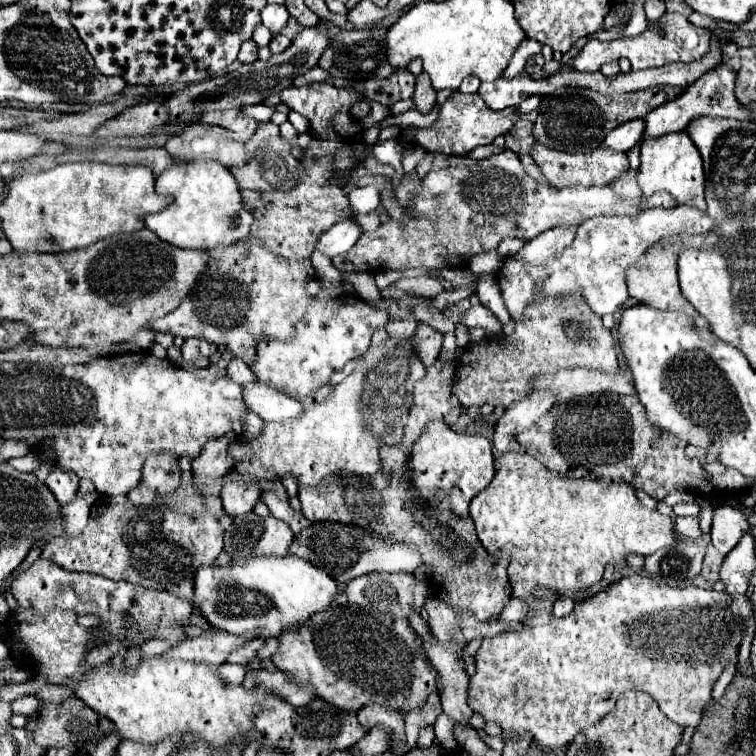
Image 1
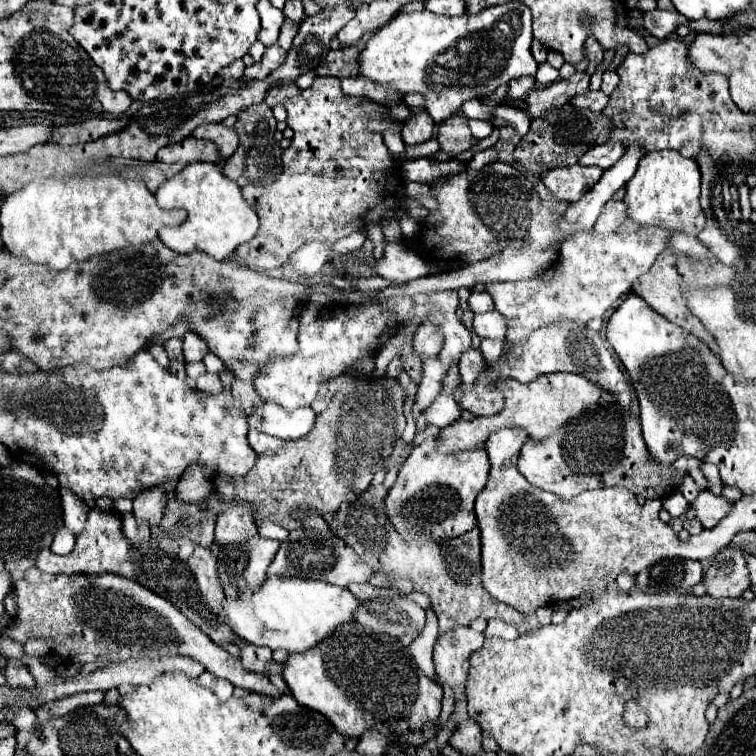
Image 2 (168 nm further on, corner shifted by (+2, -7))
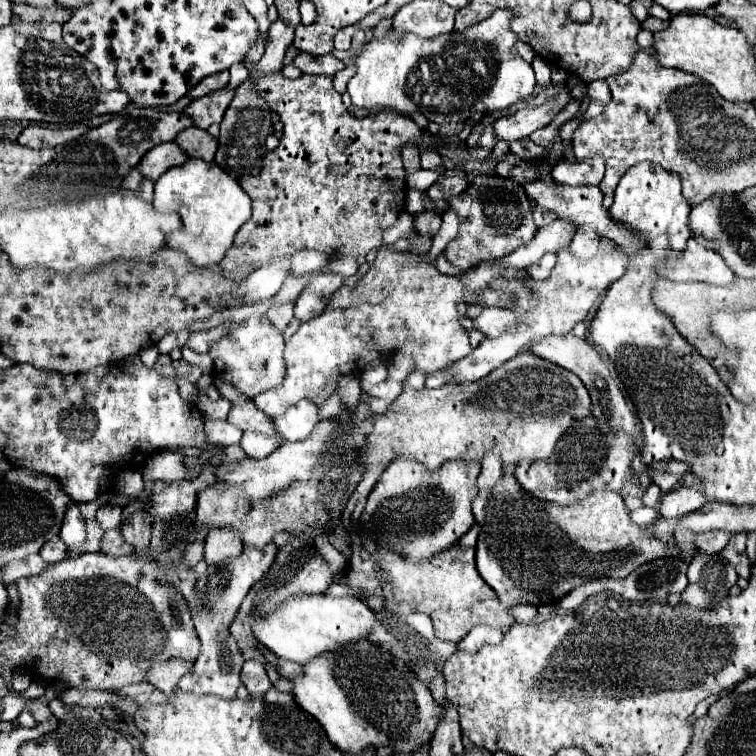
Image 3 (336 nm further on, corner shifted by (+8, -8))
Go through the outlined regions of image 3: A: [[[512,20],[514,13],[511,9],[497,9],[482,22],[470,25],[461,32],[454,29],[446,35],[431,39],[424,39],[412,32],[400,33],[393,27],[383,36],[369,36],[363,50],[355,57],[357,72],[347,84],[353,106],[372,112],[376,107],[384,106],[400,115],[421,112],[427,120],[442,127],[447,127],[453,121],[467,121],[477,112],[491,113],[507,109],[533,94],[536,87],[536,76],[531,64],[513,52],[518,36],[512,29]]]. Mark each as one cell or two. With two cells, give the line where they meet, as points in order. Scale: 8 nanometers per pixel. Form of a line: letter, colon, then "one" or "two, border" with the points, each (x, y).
A: one

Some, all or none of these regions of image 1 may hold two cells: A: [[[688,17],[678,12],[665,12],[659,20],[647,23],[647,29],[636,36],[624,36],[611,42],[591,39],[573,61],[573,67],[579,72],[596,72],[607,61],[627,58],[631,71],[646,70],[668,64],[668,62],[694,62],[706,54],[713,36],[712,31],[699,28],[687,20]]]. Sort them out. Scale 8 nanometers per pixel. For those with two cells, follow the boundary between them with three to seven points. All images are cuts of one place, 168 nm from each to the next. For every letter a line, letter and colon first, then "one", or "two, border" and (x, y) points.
A: one

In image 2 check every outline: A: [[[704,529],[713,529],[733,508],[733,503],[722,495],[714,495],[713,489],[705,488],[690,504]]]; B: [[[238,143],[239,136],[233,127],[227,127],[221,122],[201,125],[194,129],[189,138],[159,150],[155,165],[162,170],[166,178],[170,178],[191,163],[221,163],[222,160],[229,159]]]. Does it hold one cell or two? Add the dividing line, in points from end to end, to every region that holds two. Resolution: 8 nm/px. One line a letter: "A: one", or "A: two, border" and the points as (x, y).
A: one
B: two, border (192, 136), (205, 141), (211, 141), (217, 147), (217, 155), (221, 160)

